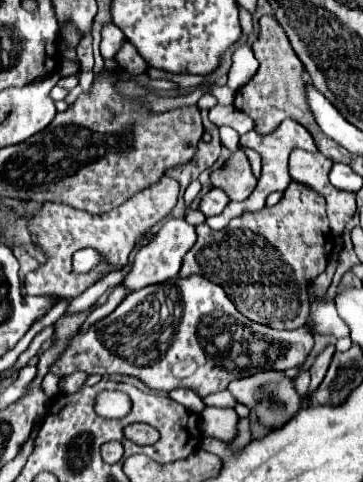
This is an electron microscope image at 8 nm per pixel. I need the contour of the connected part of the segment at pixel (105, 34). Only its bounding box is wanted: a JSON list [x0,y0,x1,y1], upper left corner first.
[101,24,125,58]

